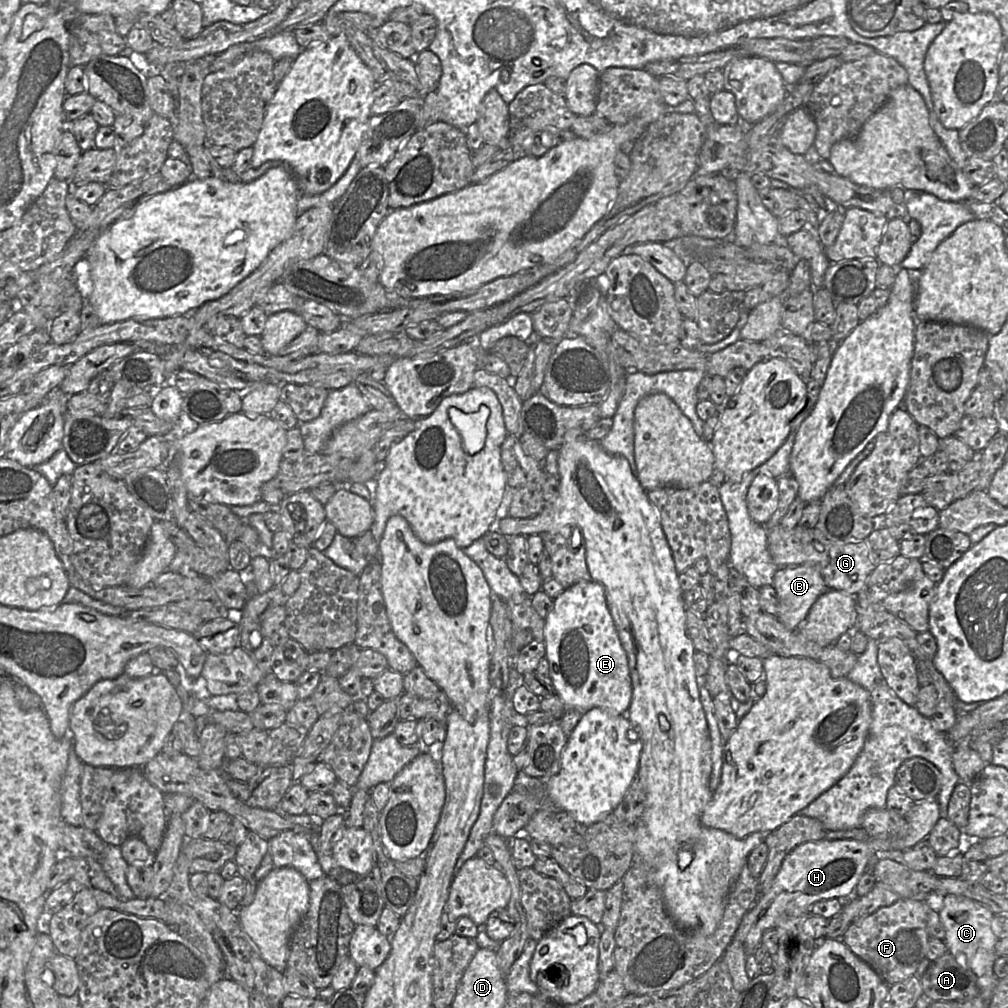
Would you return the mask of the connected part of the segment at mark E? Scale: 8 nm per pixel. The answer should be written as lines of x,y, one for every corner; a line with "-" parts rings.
588,580
564,589
553,600
553,608
544,620
545,658
549,663
552,688
566,709
585,712
597,707
612,714
626,715
632,698
628,658
608,609
604,587
593,580

